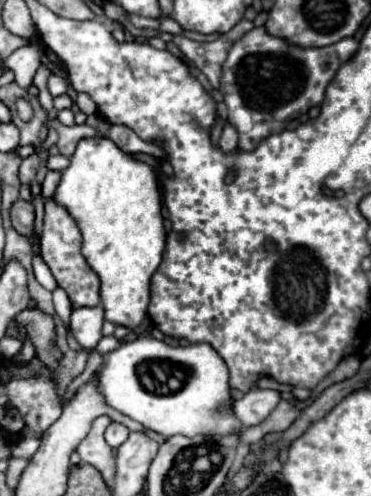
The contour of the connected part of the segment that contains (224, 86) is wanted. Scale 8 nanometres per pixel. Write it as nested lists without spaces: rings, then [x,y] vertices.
[[[257,26],[239,38],[223,62],[219,86],[229,114],[245,106],[253,116],[253,128],[239,134],[239,150],[253,150],[265,136],[281,132],[285,120],[293,120],[295,116],[305,114],[311,106],[321,104],[327,84],[333,80],[339,66],[355,52],[355,38],[343,38],[325,48],[301,48],[269,34],[265,26]]]

